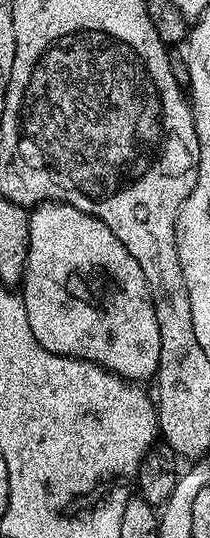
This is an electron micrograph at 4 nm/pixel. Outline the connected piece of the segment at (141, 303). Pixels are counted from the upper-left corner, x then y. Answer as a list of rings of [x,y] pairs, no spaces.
[[[46,201],[42,205],[37,205],[29,212],[28,230],[30,239],[28,240],[28,261],[24,265],[24,279],[22,282],[22,296],[26,315],[30,319],[30,331],[34,331],[34,339],[46,347],[46,351],[57,353],[63,357],[80,357],[84,361],[92,361],[96,365],[102,366],[110,373],[115,373],[117,377],[124,378],[129,383],[151,382],[155,378],[157,369],[160,368],[160,332],[158,331],[158,319],[154,315],[154,303],[150,295],[150,287],[146,283],[146,275],[142,275],[142,267],[122,243],[98,219],[78,211],[73,205],[65,205],[62,201]]]

